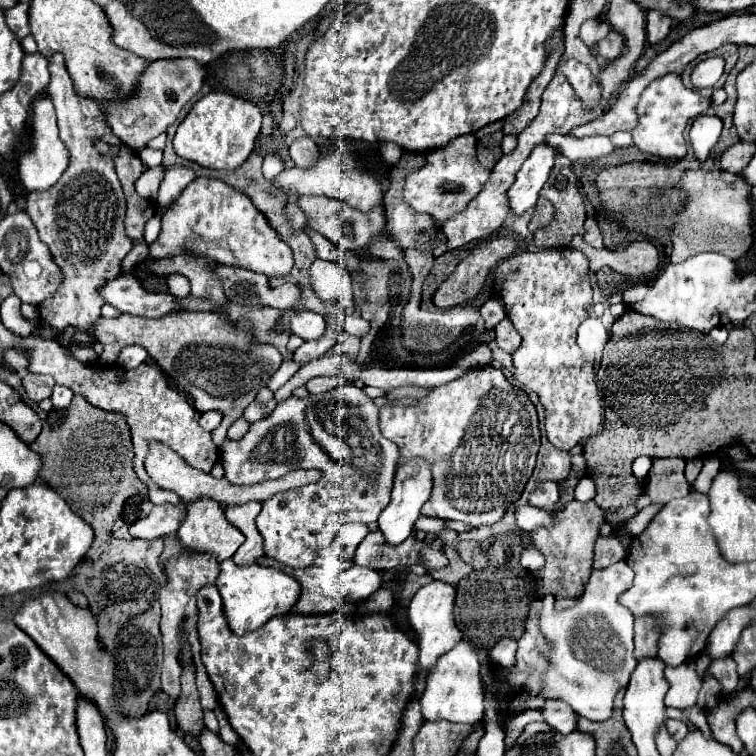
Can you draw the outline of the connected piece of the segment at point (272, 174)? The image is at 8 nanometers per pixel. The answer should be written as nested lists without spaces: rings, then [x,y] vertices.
[[[267,155],[263,161],[263,175],[267,181],[275,181],[277,175],[283,171],[283,163],[277,155]]]

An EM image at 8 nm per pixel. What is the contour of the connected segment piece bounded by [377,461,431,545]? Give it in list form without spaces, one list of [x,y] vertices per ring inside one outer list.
[[[409,461],[409,465],[403,465],[395,473],[395,485],[391,493],[391,503],[389,507],[379,515],[379,531],[383,533],[385,541],[389,545],[399,545],[413,533],[413,523],[419,517],[419,511],[423,503],[429,499],[429,489],[431,489],[431,473],[425,461]]]

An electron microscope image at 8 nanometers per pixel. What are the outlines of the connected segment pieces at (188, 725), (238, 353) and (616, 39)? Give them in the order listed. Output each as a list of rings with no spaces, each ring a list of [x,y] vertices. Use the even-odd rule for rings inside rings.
[[[186,643],[183,644],[181,661],[183,661],[183,675],[181,675],[183,693],[175,703],[175,719],[177,719],[177,727],[183,733],[199,735],[205,729],[203,707],[199,703],[199,693],[195,687],[195,673],[193,673],[195,668],[190,657],[190,647]]]
[[[175,311],[161,319],[145,319],[137,315],[119,315],[117,319],[99,317],[89,331],[103,345],[103,365],[113,365],[123,347],[141,345],[147,349],[149,357],[153,357],[155,363],[193,397],[195,405],[221,409],[223,423],[211,433],[217,447],[225,441],[229,425],[243,415],[245,407],[255,399],[257,391],[267,385],[269,377],[283,361],[273,345],[251,343],[239,325],[225,325],[225,321],[211,311]]]
[[[611,29],[609,35],[595,45],[595,51],[597,51],[597,55],[613,61],[613,59],[617,59],[617,57],[621,55],[621,51],[623,51],[623,37],[621,37],[617,31]]]

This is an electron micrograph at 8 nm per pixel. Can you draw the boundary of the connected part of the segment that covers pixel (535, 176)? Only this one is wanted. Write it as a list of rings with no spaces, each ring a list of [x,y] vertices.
[[[539,143],[531,151],[529,159],[523,163],[523,167],[517,173],[513,187],[509,189],[511,211],[525,213],[527,209],[535,207],[539,191],[547,183],[557,155],[559,147],[551,147],[547,143]]]

